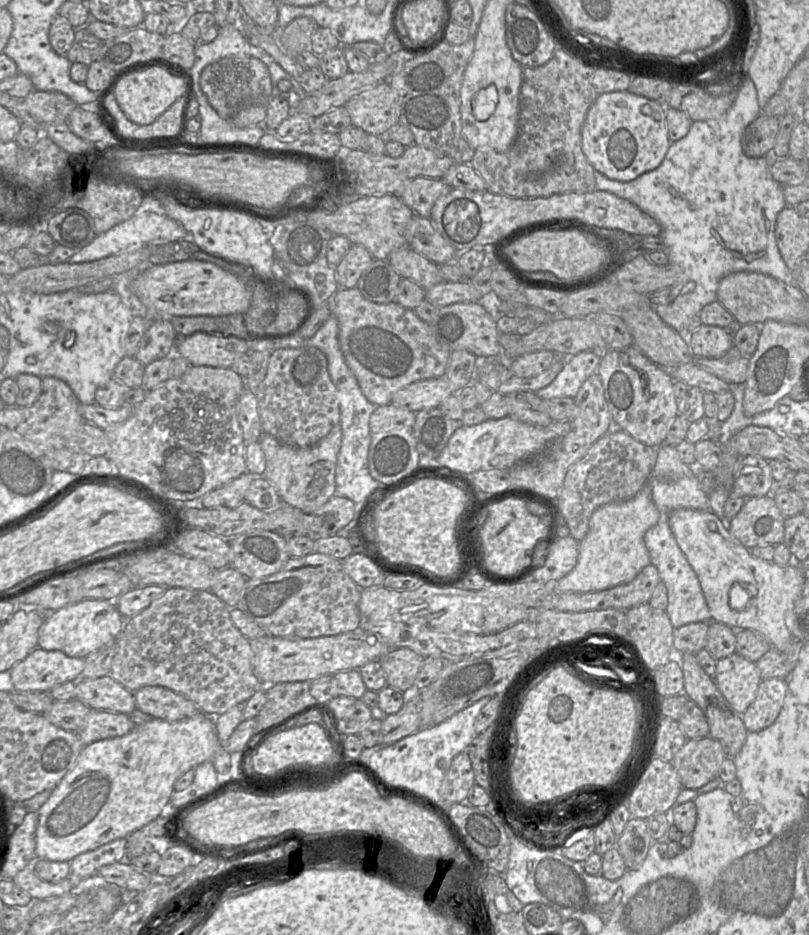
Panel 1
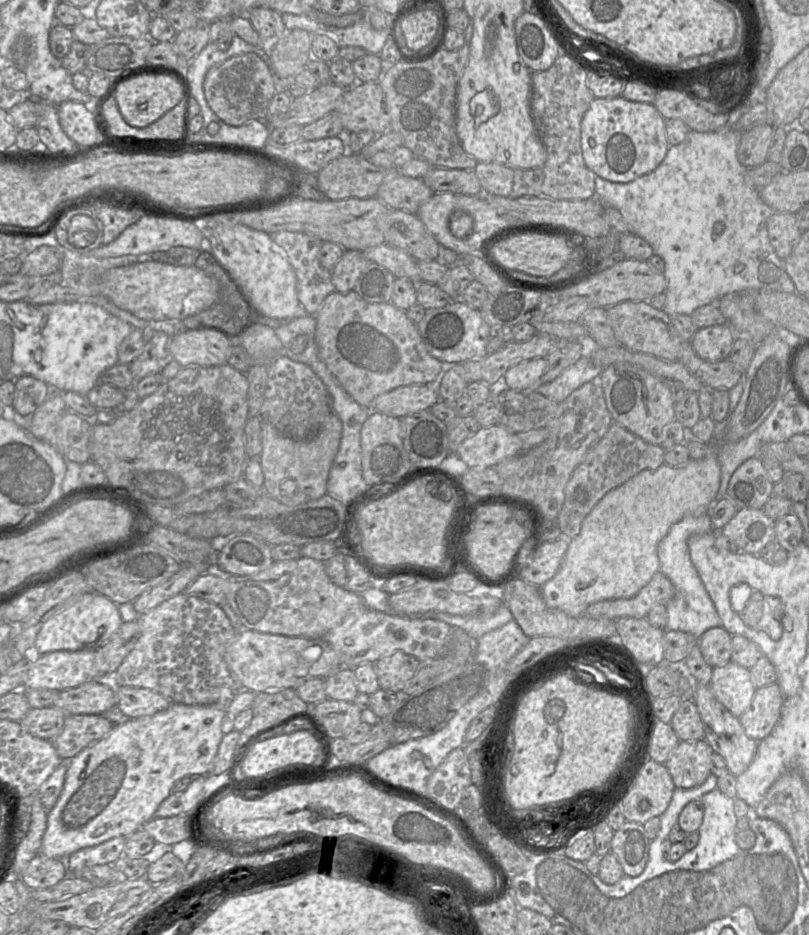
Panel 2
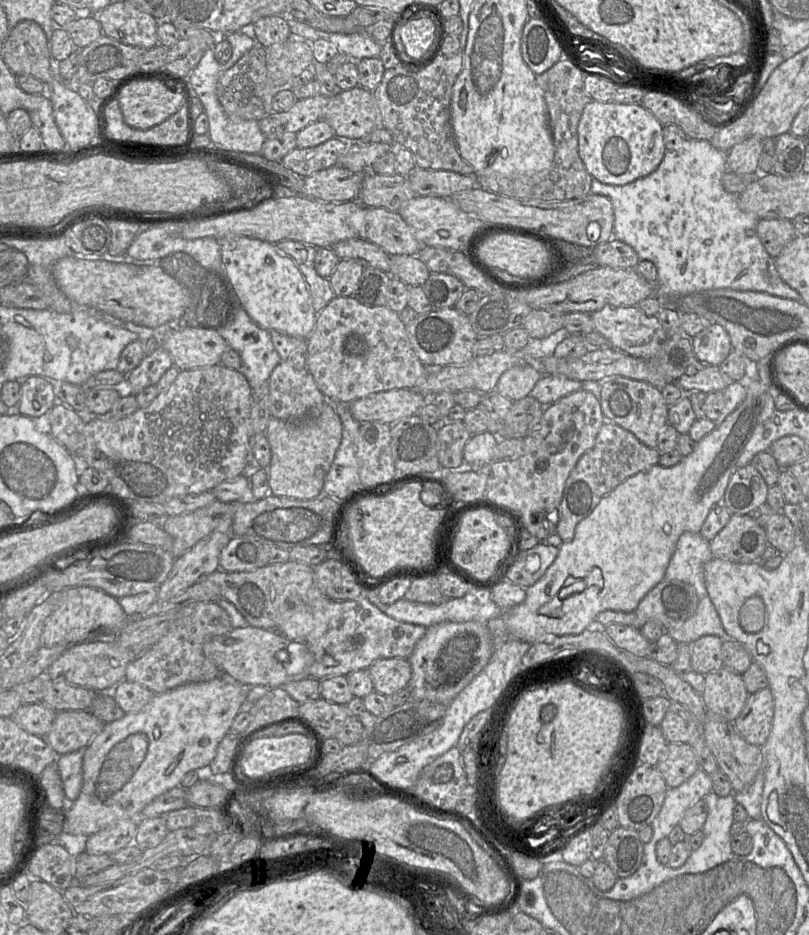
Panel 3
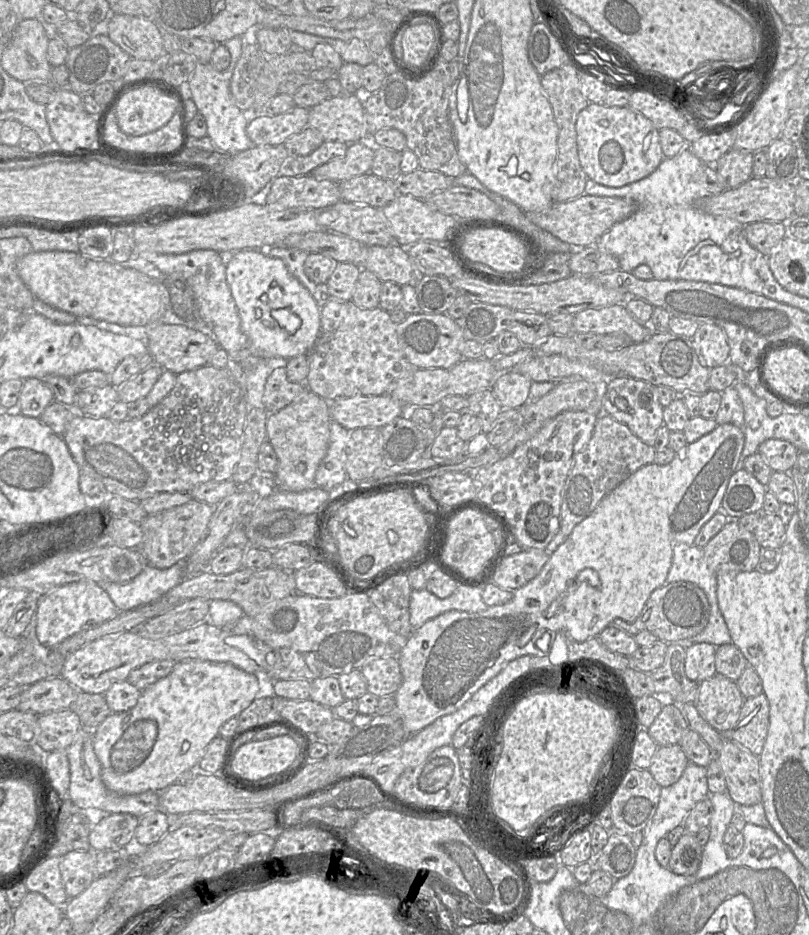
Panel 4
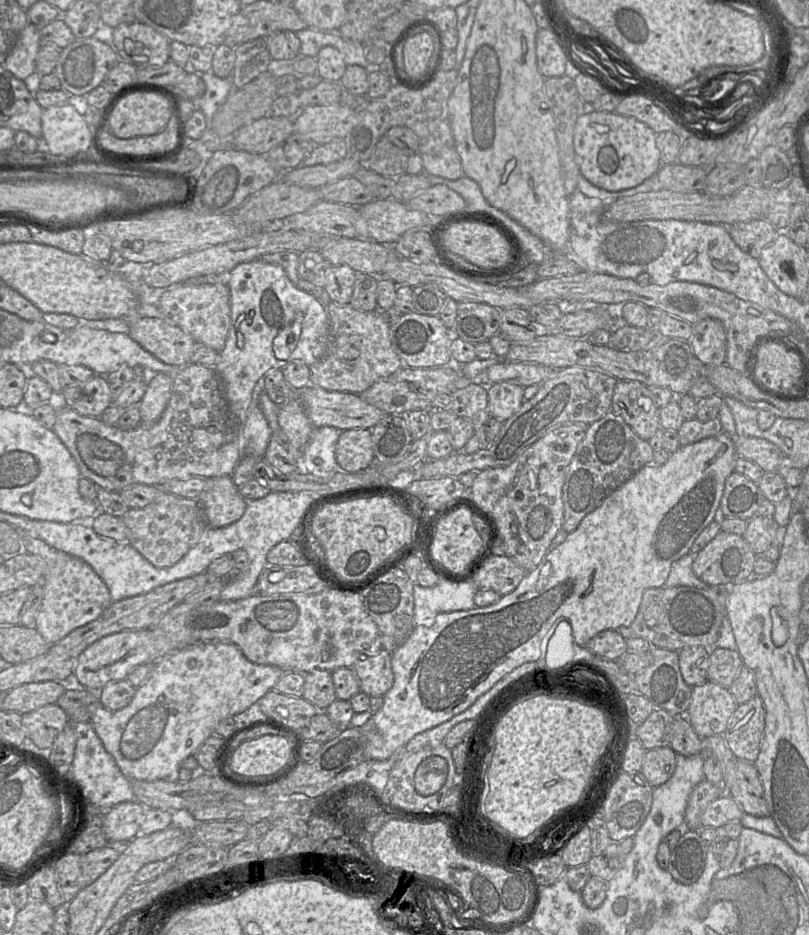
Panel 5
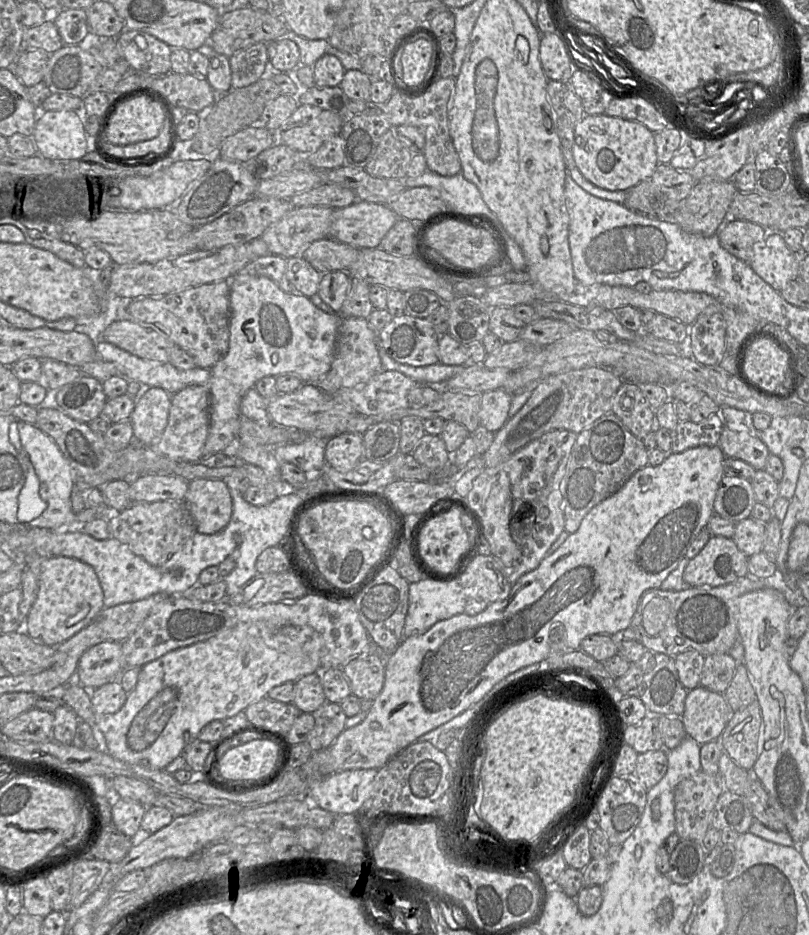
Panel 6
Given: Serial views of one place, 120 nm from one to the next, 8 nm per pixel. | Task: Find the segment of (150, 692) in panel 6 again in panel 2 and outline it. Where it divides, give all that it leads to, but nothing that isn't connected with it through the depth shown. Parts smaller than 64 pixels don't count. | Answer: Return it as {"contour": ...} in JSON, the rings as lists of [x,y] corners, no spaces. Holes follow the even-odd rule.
{"contour":[[[175,702],[171,703],[167,709],[155,714],[130,719],[121,725],[114,725],[108,735],[84,748],[70,761],[64,761],[67,762],[64,786],[56,804],[48,811],[47,828],[42,839],[40,853],[49,858],[61,858],[64,855],[71,855],[82,848],[98,845],[117,836],[127,837],[141,829],[146,822],[154,817],[157,808],[172,793],[172,787],[179,779],[185,776],[207,776],[209,774],[210,764],[217,754],[223,735],[227,731],[225,706],[187,705]]]}

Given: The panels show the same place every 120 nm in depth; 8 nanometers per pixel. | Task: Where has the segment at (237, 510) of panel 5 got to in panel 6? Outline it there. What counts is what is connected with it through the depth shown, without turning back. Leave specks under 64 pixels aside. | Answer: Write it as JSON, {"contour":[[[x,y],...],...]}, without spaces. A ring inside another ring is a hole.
{"contour":[[[195,479],[189,482],[184,498],[196,532],[212,535],[229,523],[233,502],[223,479]]]}

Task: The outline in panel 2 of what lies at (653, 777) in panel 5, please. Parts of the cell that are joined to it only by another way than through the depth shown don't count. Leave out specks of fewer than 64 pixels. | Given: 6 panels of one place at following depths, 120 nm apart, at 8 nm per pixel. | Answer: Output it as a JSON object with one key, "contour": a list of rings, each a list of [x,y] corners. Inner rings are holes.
{"contour":[[[704,739],[680,741],[664,764],[675,787],[690,789],[701,785],[711,774],[713,753]]]}

